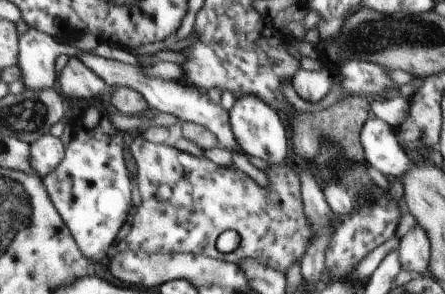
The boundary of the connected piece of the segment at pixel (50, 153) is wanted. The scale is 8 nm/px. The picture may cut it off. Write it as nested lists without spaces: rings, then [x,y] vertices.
[[[46,134],[31,144],[31,164],[38,174],[46,177],[60,167],[67,148],[58,137]]]

